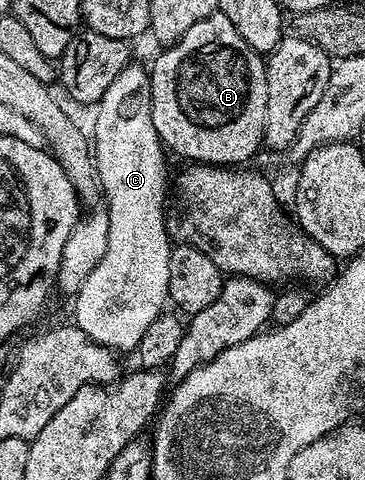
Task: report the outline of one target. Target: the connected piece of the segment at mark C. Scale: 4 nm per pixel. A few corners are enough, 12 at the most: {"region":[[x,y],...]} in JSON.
{"region":[[148,67],[94,111],[108,249],[74,325],[134,351],[169,302],[168,155]]}

